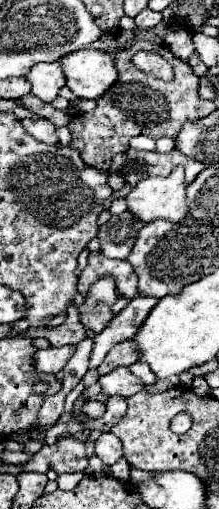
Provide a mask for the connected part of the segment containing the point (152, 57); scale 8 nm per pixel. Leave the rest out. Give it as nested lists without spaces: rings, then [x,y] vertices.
[[[139,51],[133,56],[133,63],[161,80],[171,80],[171,66],[155,52]]]

